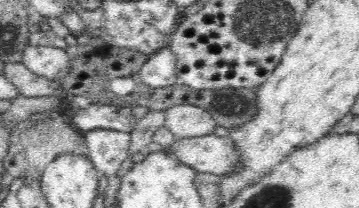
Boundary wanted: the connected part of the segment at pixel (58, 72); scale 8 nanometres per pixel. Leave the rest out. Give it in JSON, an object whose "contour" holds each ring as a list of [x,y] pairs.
{"contour":[[[26,45],[21,62],[37,75],[58,82],[71,69],[71,60],[65,49],[49,45]]]}

